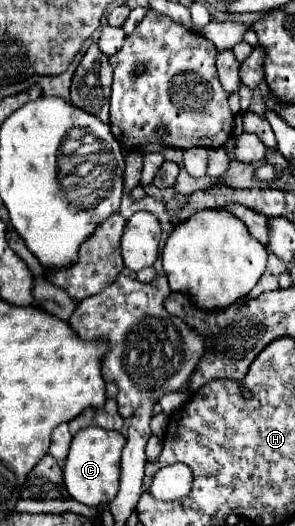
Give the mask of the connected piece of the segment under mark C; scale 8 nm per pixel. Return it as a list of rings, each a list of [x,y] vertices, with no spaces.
[[[87,427],[73,437],[69,455],[63,465],[63,481],[71,499],[95,507],[107,505],[115,499],[119,489],[119,455],[125,445],[125,437],[119,431],[107,431],[99,427]]]

